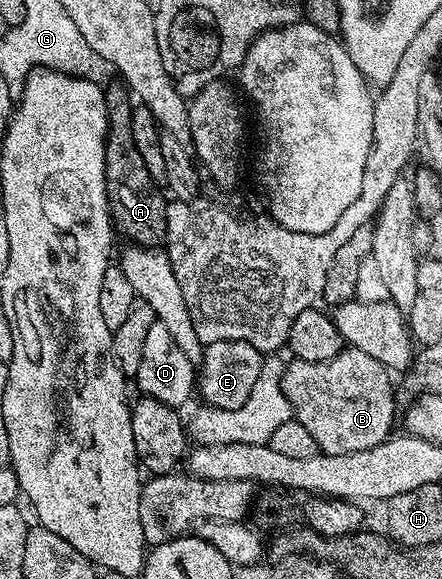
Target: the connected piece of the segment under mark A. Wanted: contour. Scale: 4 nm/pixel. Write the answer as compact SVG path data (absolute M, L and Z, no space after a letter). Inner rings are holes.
M120 82L112 83L105 87L105 100L109 106L109 128L105 138L105 184L109 217L120 238L122 235L129 239L125 241L139 247L160 248L167 233L167 199L151 173L147 173L147 164L135 146L135 137L131 137L134 104L130 92Z

